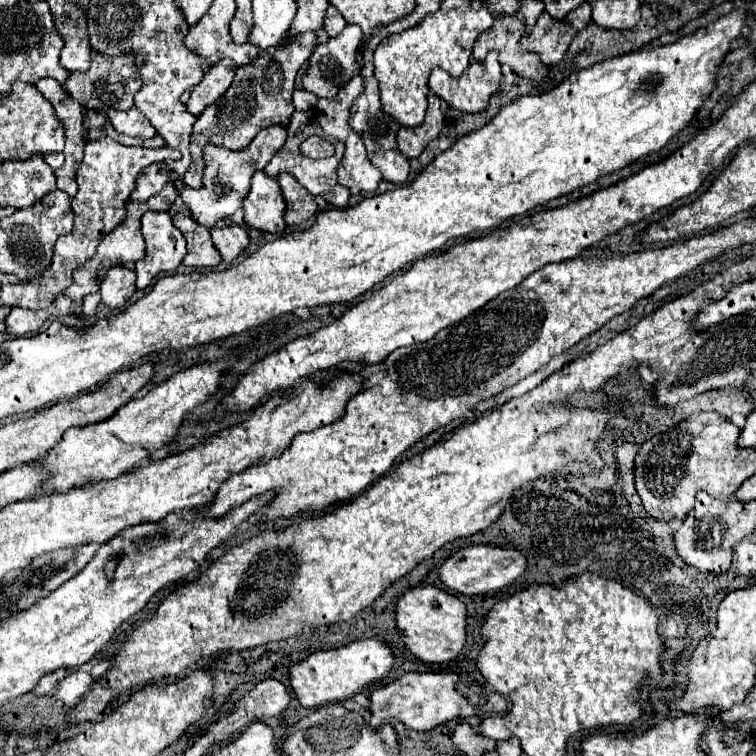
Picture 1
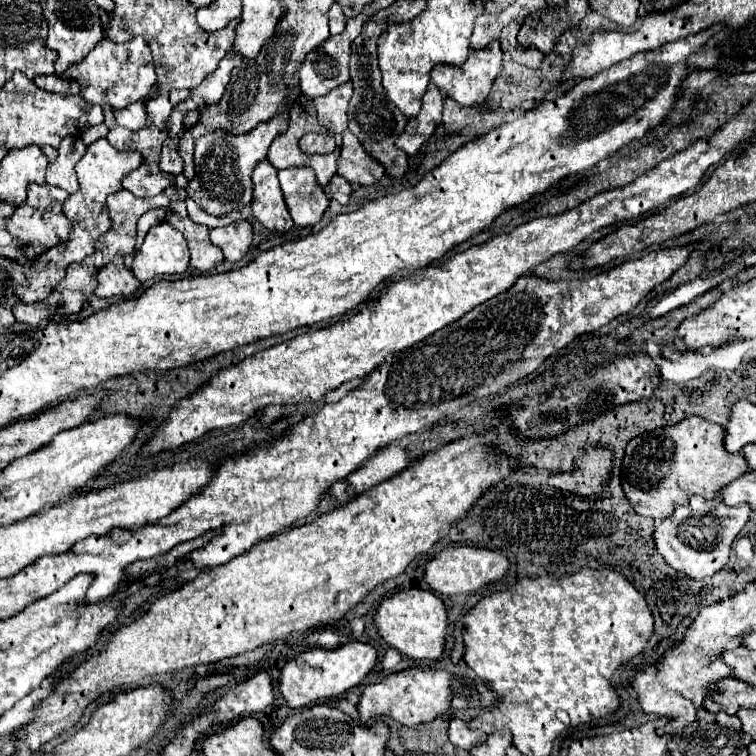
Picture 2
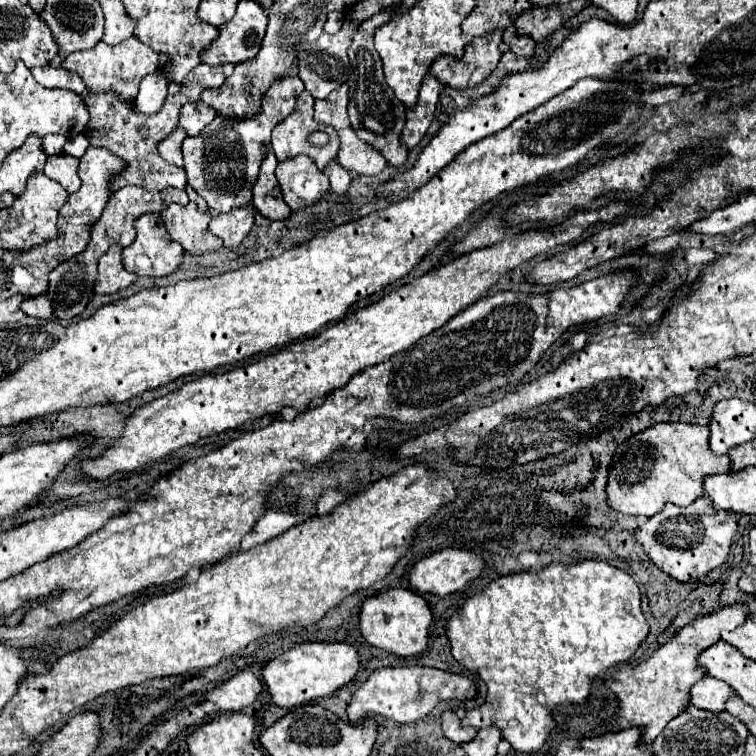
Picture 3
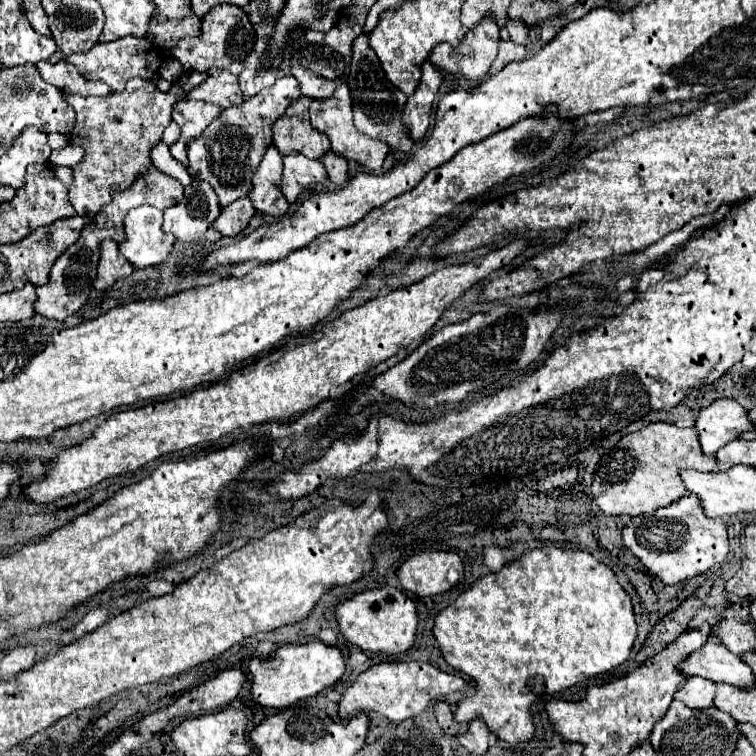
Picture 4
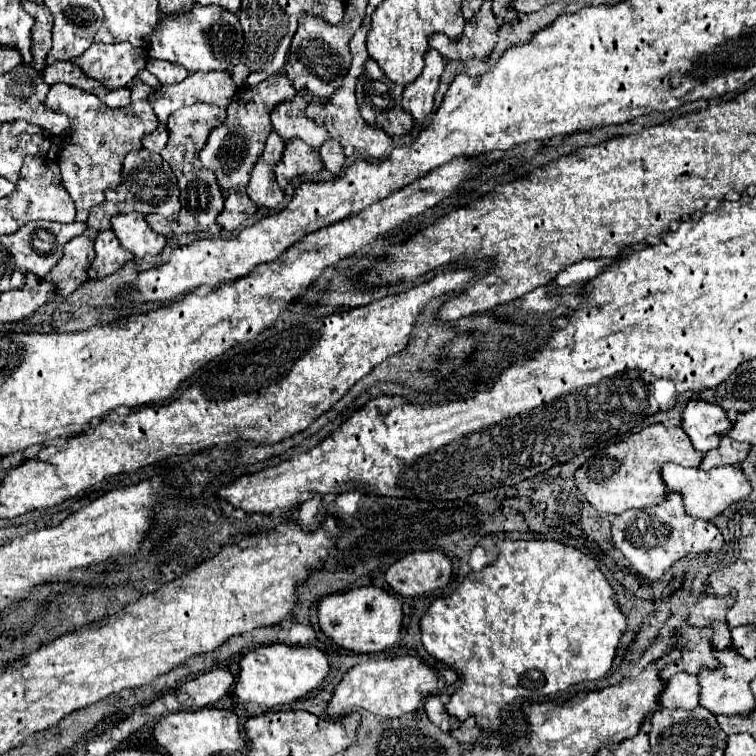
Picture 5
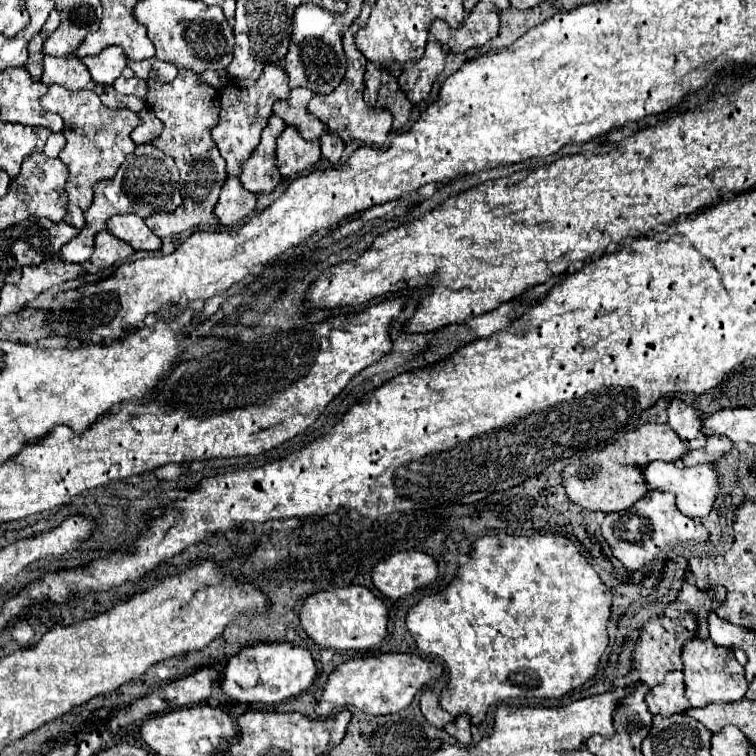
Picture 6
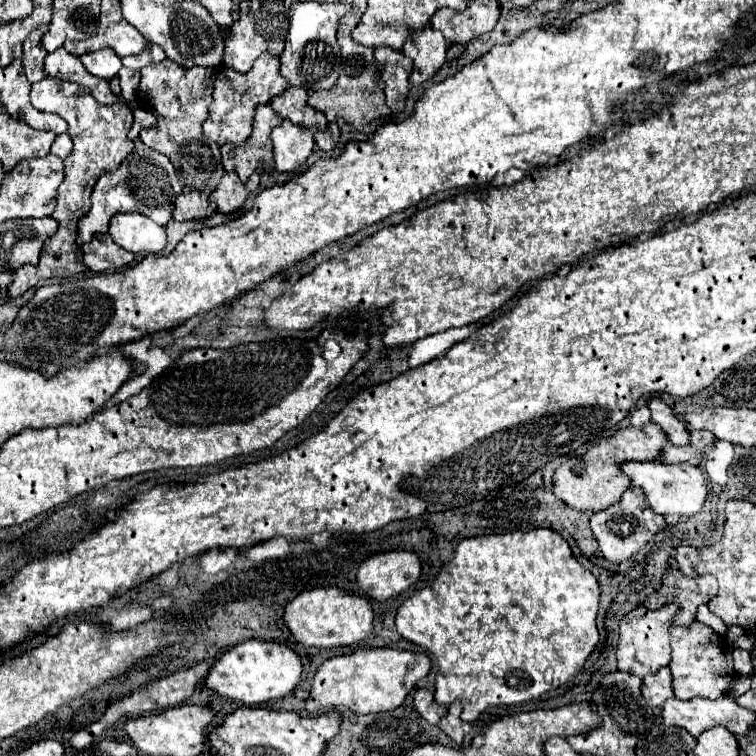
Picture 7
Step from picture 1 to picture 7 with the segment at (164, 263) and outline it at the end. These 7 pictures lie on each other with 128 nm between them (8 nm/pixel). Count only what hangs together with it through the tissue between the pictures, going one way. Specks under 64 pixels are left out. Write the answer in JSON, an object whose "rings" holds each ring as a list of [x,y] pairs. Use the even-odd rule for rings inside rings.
{"rings":[[[140,212],[112,216],[108,234],[118,246],[134,254],[152,254],[166,246],[166,228],[158,226]]]}

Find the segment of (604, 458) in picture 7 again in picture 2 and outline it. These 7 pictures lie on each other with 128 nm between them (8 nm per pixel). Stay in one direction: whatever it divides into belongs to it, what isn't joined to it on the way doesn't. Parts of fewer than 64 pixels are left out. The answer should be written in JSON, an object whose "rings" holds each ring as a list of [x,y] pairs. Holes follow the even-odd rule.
{"rings":[[[690,416],[674,426],[656,428],[632,438],[622,458],[620,484],[636,514],[664,520],[672,516],[676,506],[688,506],[694,494],[708,500],[716,498],[722,486],[730,484],[746,470],[748,466],[742,452],[728,454],[724,450],[724,428],[720,424]]]}

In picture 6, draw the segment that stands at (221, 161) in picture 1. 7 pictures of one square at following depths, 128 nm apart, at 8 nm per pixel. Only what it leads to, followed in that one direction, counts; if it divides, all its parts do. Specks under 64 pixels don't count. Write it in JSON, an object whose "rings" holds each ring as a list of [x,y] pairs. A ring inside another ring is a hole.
{"rings":[[[266,64],[264,72],[260,74],[258,80],[236,80],[232,78],[226,86],[224,92],[220,92],[220,120],[216,128],[212,128],[212,138],[226,160],[226,172],[232,178],[240,176],[240,164],[252,154],[252,150],[260,142],[260,134],[264,126],[268,124],[268,116],[272,114],[272,104],[280,98],[286,98],[290,92],[288,86],[288,74],[276,66],[276,64]]]}

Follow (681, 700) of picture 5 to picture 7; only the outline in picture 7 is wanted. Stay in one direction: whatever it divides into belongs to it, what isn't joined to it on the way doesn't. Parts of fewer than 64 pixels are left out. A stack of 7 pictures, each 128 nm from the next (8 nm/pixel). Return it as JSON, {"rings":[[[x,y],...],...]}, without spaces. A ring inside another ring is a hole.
{"rings":[[[668,666],[660,668],[660,672],[656,672],[652,676],[646,676],[642,680],[642,696],[650,704],[650,708],[654,710],[654,714],[660,716],[664,700],[668,700],[670,696],[674,696],[672,676],[670,676],[670,668]]]}

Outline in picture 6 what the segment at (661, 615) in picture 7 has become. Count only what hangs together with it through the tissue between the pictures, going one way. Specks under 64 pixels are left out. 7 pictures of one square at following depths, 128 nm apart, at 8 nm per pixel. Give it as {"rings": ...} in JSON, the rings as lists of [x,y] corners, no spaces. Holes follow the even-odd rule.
{"rings":[[[684,616],[684,618],[650,618],[648,622],[644,622],[640,626],[640,638],[634,644],[634,654],[630,658],[632,670],[638,672],[640,680],[646,682],[650,688],[660,684],[660,680],[664,680],[664,676],[672,670],[682,670],[682,660],[680,660],[680,648],[686,640],[690,640],[694,636],[698,622],[694,616]]]}

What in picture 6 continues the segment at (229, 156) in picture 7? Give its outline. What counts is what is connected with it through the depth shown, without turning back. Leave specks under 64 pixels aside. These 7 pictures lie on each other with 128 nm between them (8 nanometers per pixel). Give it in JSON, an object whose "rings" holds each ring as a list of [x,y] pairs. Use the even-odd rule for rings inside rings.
{"rings":[[[278,116],[268,118],[268,126],[262,132],[262,140],[256,146],[256,152],[242,164],[240,182],[246,190],[254,194],[270,194],[274,186],[282,180],[278,168],[276,168],[276,138],[286,128],[284,120]]]}

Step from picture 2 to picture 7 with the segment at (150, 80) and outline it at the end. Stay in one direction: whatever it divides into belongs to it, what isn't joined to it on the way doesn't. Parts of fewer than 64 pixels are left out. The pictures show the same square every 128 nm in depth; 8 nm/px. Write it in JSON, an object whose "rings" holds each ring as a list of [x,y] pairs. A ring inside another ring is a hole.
{"rings":[[[102,48],[96,52],[84,54],[84,56],[80,56],[80,60],[90,74],[104,78],[104,80],[114,78],[118,74],[118,70],[122,68],[122,60],[110,48]]]}

